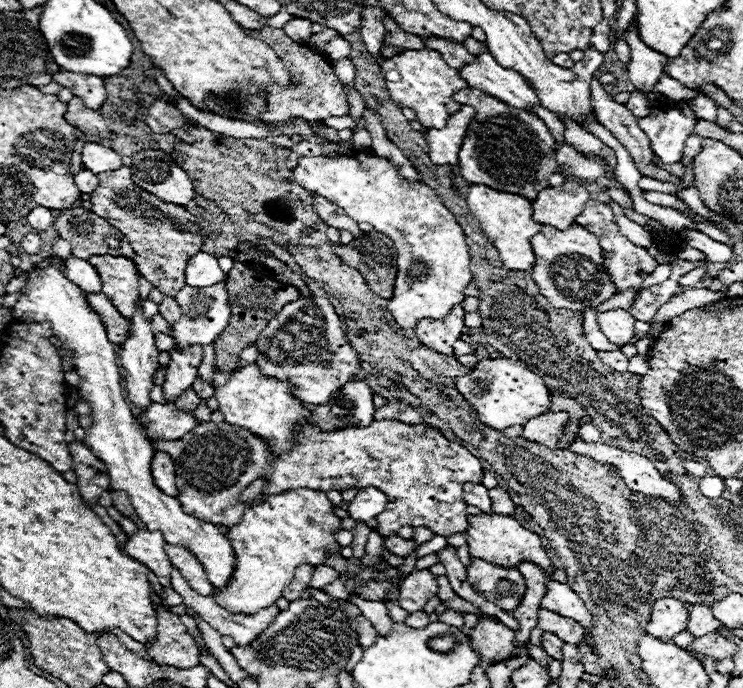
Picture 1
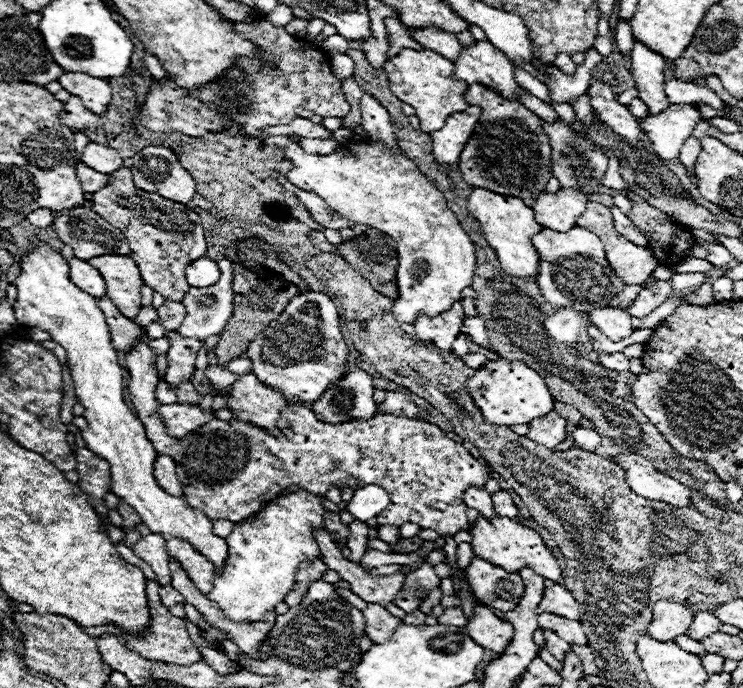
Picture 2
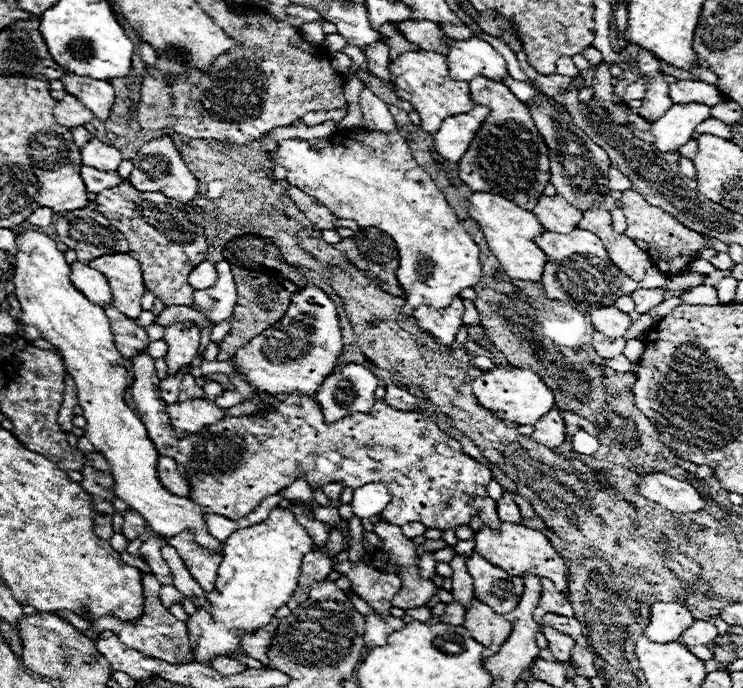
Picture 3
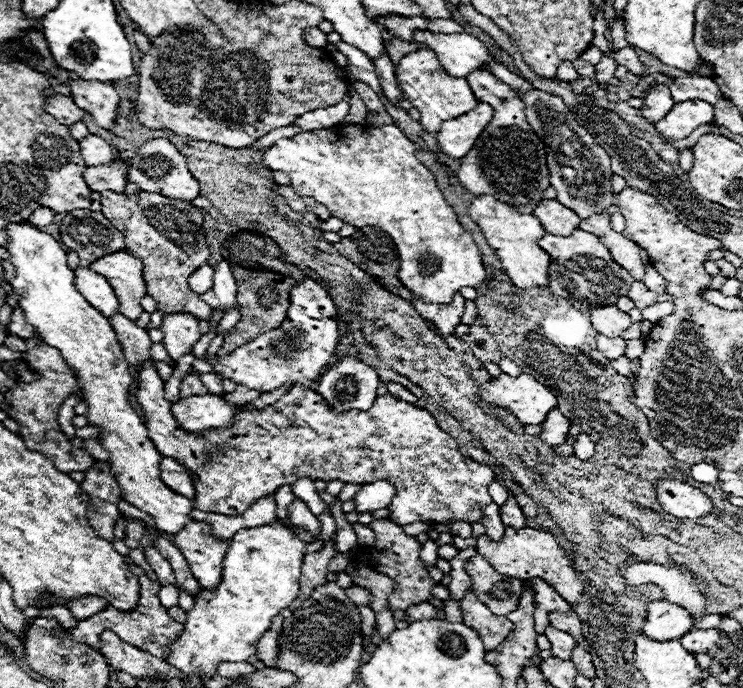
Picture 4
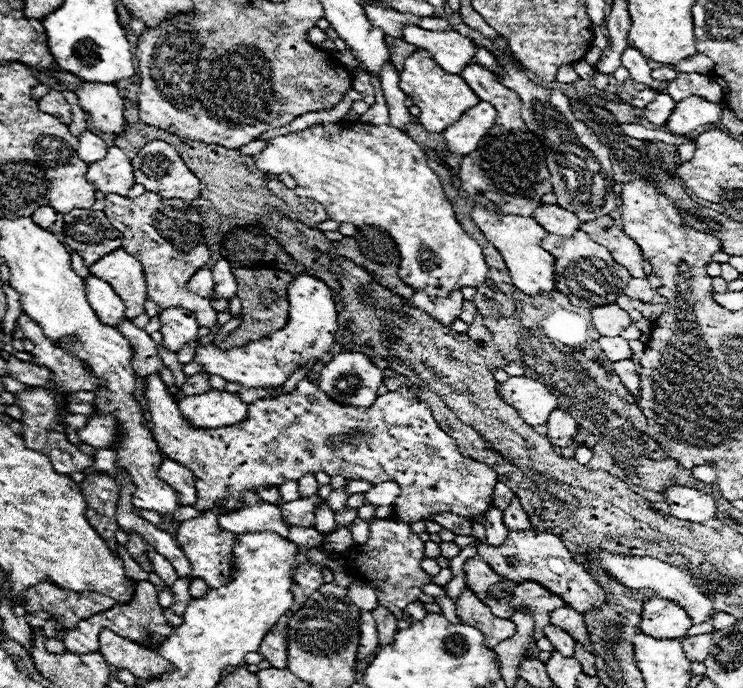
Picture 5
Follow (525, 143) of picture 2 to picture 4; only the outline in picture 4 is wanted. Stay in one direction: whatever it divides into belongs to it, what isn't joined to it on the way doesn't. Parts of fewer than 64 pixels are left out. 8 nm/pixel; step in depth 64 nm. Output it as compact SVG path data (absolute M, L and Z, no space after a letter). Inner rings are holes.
M484 70L472 72L466 80L474 96L478 96L478 100L486 100L486 104L494 108L494 116L478 136L474 148L460 160L458 180L474 196L492 194L498 200L512 204L520 212L530 214L542 200L542 192L550 186L544 142L526 122L524 102L508 84Z

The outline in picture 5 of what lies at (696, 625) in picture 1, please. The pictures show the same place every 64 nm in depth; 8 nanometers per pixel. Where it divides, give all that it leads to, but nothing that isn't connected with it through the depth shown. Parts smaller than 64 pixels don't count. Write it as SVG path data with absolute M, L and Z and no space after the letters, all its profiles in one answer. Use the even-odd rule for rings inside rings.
M708 632L708 634L696 634L696 636L690 636L690 638L684 638L684 640L682 640L684 654L686 654L692 662L706 660L708 650L710 650L710 646L712 646L712 638L714 638L712 632Z

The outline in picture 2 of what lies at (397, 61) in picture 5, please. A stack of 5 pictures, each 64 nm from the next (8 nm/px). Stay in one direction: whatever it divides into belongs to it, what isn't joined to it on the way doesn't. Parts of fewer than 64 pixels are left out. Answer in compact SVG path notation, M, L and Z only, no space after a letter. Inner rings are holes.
M386 18L384 20L386 24L386 32L388 32L388 58L394 58L396 54L400 54L400 50L404 48L422 48L416 40L412 40L410 32L396 20L396 18Z

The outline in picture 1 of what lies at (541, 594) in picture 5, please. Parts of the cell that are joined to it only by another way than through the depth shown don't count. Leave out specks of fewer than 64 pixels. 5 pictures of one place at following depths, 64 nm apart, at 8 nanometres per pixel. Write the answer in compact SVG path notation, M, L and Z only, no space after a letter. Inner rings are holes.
M548 580L548 592L540 606L550 608L552 612L558 612L560 616L570 616L570 618L578 620L584 628L594 626L592 614L586 610L582 598L568 584Z

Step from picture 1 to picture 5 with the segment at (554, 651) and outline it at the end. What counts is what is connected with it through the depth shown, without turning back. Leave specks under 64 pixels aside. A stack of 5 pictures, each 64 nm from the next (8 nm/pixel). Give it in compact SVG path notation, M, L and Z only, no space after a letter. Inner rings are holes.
M548 624L548 626L544 628L544 634L546 634L546 638L552 642L552 646L554 646L556 652L562 652L562 656L572 656L572 654L574 654L576 642L574 642L574 638L572 638L568 632L564 632L564 630Z

